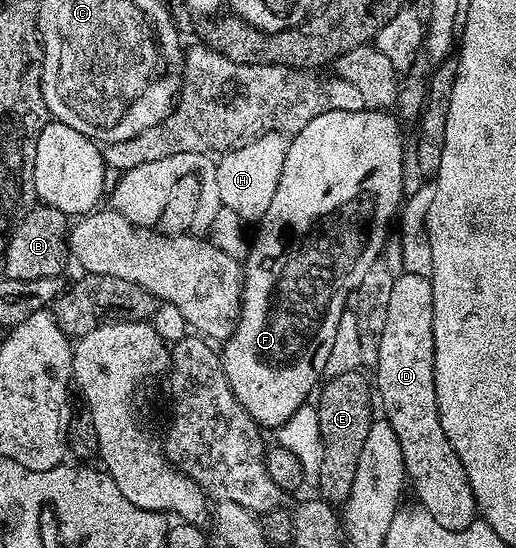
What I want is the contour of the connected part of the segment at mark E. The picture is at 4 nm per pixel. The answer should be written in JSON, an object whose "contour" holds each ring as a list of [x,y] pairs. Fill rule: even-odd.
{"contour":[[[361,369],[327,377],[316,398],[320,436],[322,437],[322,470],[316,485],[322,489],[321,497],[331,504],[345,503],[352,492],[352,480],[356,480],[356,464],[360,452],[364,452],[364,440],[368,440],[368,428],[376,421],[376,406],[370,403],[372,382],[362,375]]]}

